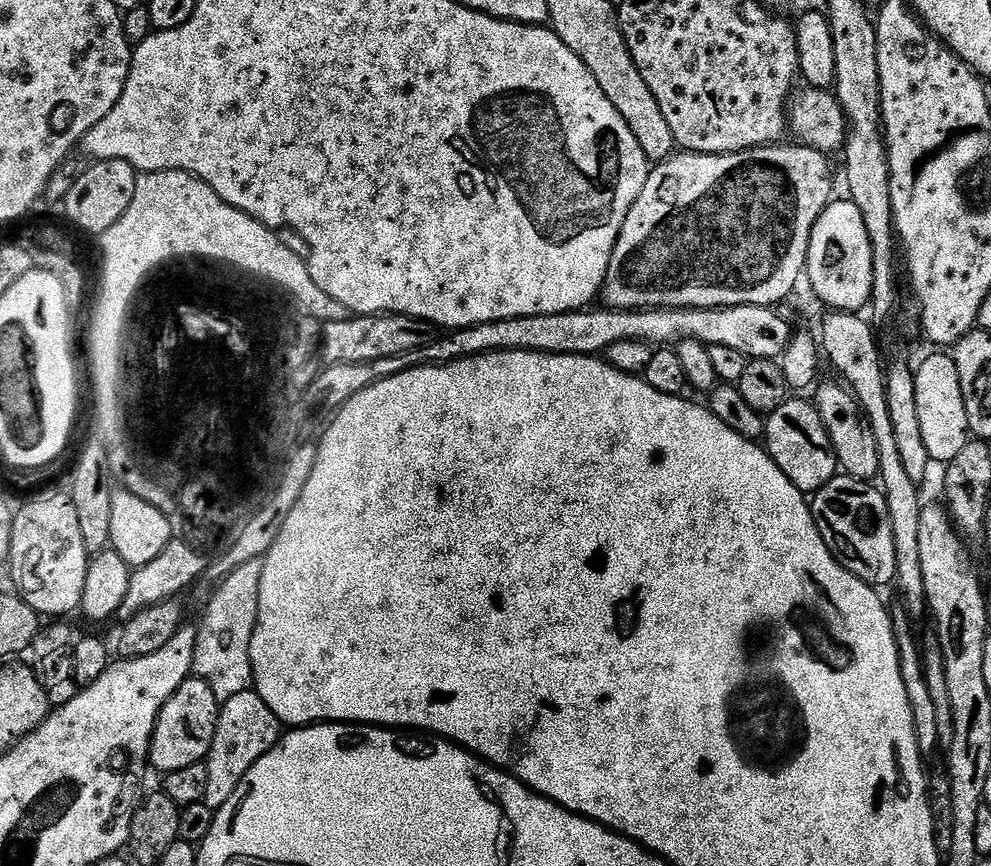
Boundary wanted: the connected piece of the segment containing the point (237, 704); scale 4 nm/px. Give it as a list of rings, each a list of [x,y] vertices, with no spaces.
[[[249,690],[242,694],[234,694],[234,698],[223,701],[220,705],[220,717],[214,734],[214,742],[208,751],[207,766],[208,780],[204,803],[213,810],[221,808],[238,790],[242,778],[265,754],[279,742],[282,735],[282,721],[262,702],[262,698],[255,692]]]

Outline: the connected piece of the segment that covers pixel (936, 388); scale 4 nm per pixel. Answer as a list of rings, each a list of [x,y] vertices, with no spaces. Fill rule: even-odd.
[[[936,350],[915,369],[916,389],[918,390],[918,418],[922,422],[922,438],[926,442],[926,450],[937,465],[947,466],[962,446],[970,439],[968,419],[966,418],[966,402],[962,398],[962,382],[958,382],[958,366],[954,366],[951,355]]]

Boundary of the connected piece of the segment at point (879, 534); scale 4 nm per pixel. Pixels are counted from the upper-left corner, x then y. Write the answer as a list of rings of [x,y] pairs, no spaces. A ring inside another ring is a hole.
[[[838,474],[813,495],[810,511],[814,526],[822,534],[828,549],[859,580],[881,586],[888,583],[891,585],[897,579],[894,526],[891,525],[887,498],[879,487],[847,474]]]

